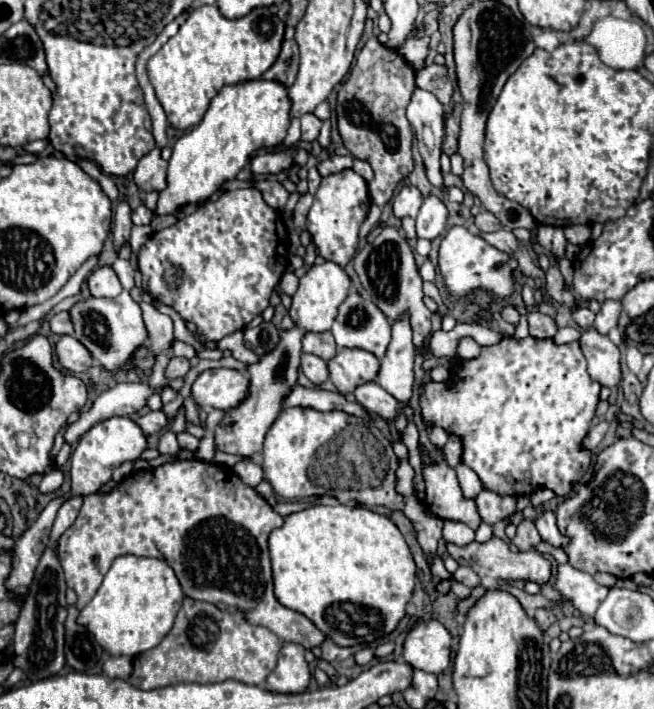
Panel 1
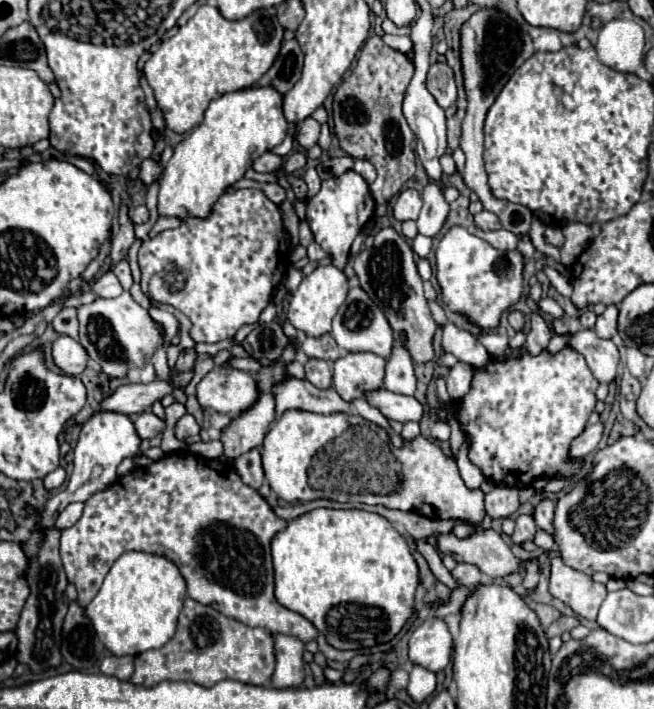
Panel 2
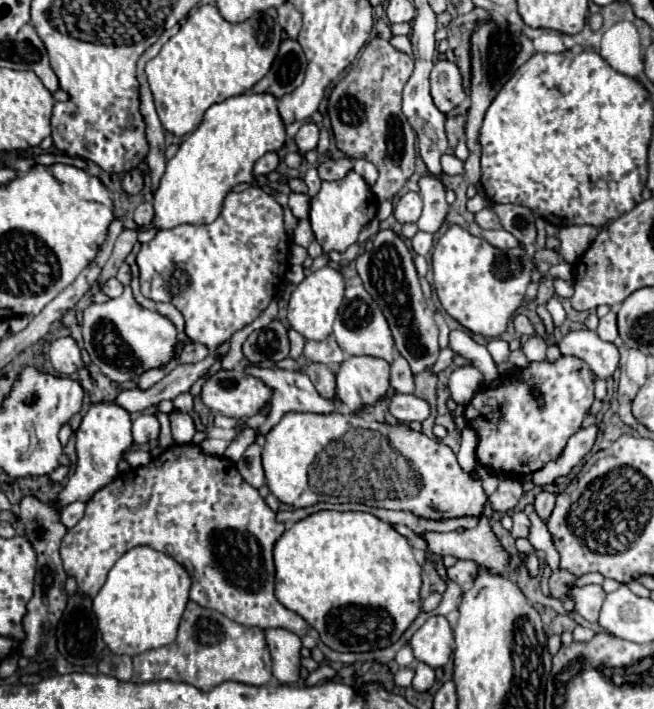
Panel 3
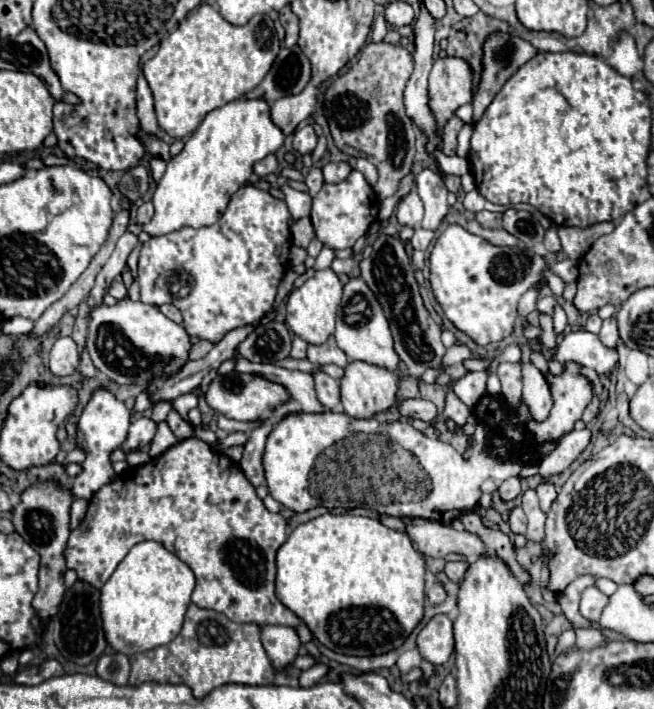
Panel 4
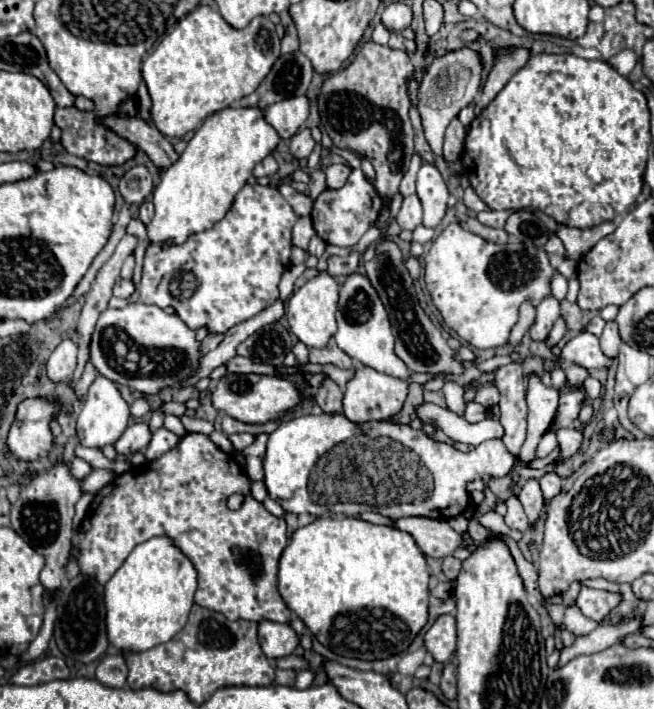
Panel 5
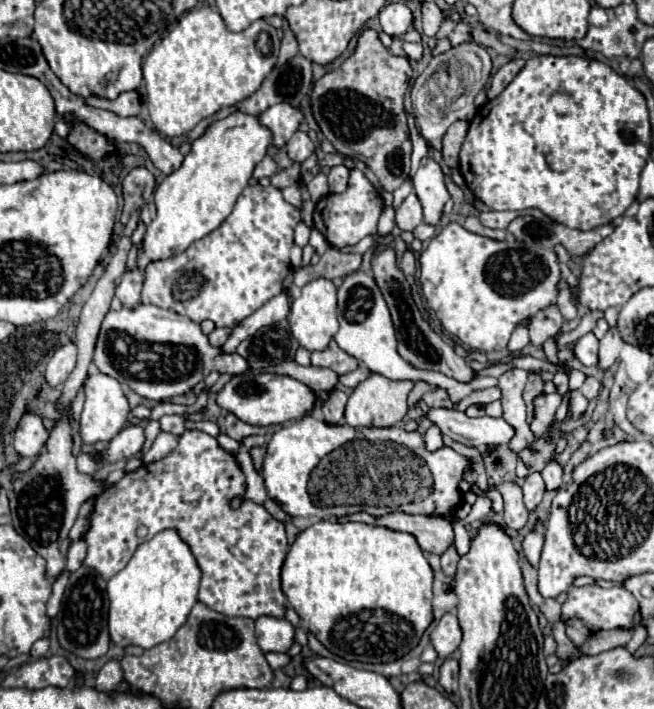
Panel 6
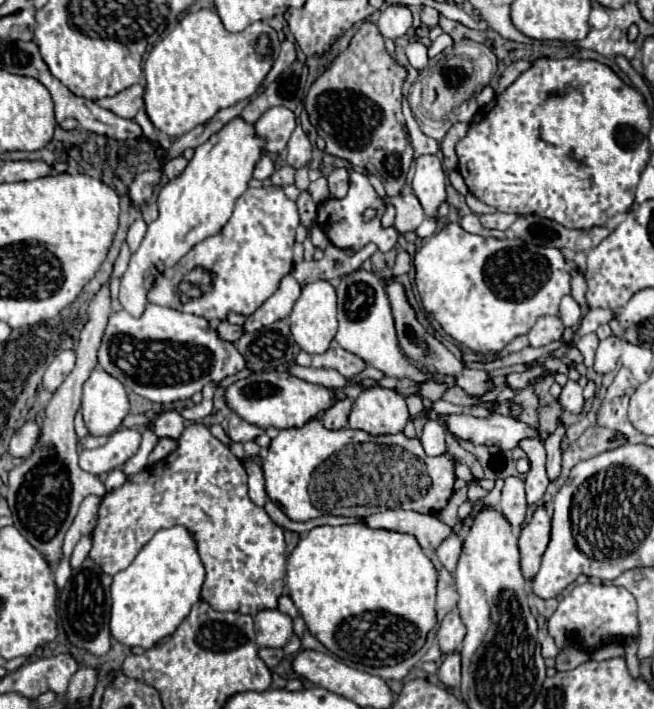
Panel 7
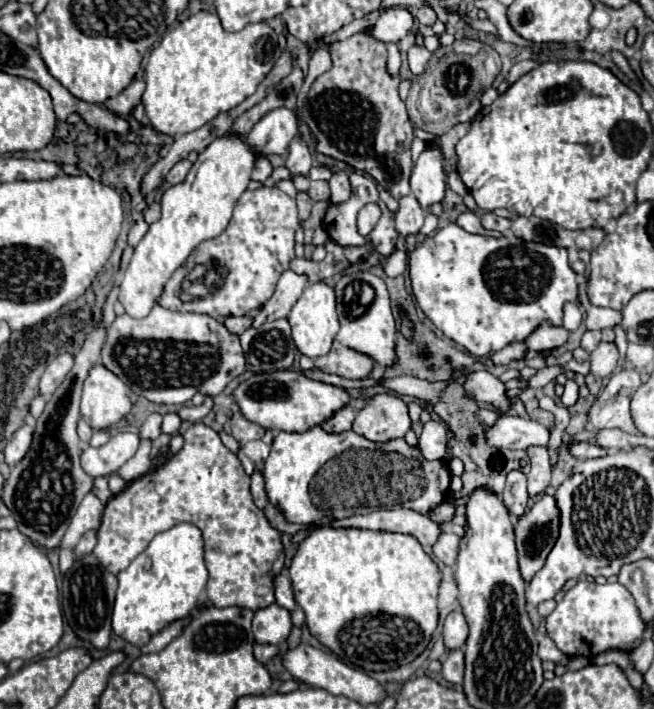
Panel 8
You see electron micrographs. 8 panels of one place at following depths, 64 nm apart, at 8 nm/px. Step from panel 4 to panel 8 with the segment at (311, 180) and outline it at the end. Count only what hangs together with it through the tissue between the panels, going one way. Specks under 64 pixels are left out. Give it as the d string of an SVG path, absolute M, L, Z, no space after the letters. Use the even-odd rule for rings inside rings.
M324 180L318 182L310 182L310 198L312 200L330 200L330 186Z

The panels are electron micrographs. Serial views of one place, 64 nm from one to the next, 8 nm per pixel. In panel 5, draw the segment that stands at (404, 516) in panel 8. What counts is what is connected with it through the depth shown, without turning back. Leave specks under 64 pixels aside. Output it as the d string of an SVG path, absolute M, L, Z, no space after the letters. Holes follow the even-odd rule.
M412 516L412 518L392 520L392 526L414 536L418 548L426 556L434 556L434 558L444 558L444 556L452 554L462 542L460 534L456 530L452 530L446 520Z

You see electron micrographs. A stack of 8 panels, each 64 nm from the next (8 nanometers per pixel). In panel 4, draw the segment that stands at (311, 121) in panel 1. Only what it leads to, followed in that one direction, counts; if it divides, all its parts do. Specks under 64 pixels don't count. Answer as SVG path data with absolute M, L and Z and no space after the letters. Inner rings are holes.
M308 124L308 126L304 126L302 130L294 132L292 148L294 148L296 154L310 154L310 152L314 150L314 146L316 146L316 140L318 140L318 138L316 138L312 126Z

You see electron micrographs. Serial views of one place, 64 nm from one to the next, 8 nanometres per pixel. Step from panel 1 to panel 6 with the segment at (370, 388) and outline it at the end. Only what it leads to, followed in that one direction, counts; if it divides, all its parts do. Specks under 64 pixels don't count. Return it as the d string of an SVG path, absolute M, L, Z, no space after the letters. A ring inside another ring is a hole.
M432 408L428 418L442 430L442 434L466 446L508 446L516 430L504 418L470 418L464 412L448 408Z

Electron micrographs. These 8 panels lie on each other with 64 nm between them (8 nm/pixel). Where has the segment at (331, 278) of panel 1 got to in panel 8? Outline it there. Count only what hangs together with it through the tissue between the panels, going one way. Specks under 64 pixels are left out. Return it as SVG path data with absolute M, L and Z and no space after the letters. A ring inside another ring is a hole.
M316 282L316 284L308 284L302 292L302 296L298 298L298 302L294 304L294 308L288 314L288 322L292 326L292 340L296 344L296 348L308 356L308 358L318 358L328 354L328 350L332 348L332 342L338 334L338 316L336 316L336 298L334 298L334 290L330 286L326 286L324 282Z

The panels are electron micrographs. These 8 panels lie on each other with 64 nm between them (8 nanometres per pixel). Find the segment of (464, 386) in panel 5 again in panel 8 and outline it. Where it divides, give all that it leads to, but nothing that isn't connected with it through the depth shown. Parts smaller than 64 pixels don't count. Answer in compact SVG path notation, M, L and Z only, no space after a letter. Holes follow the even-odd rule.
M354 270L344 274L336 286L336 310L340 320L340 332L336 340L348 348L354 348L362 354L368 354L378 364L392 364L394 362L394 342L396 342L396 324L390 308L388 288L382 278L366 270Z

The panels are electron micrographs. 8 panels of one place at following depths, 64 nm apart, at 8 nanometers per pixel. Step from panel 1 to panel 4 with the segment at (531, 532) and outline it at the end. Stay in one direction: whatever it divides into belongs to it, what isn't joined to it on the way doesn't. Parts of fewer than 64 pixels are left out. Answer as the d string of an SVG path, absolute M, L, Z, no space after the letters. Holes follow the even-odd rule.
M520 506L510 510L510 518L508 518L508 526L514 534L526 534L526 516L522 512Z

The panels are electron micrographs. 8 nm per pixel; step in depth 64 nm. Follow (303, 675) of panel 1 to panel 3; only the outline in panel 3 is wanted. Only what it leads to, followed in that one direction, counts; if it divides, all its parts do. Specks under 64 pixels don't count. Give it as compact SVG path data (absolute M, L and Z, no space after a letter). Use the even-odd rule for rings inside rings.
M268 628L266 644L272 654L274 678L280 684L292 684L298 680L300 670L300 638L284 628Z

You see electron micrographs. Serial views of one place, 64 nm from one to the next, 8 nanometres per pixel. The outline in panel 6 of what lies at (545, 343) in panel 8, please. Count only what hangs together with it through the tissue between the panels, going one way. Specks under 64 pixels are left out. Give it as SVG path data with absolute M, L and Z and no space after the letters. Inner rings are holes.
M550 306L546 310L540 310L530 322L530 342L532 342L532 346L540 348L546 340L558 336L560 330L562 330L562 322L564 322L564 318L562 318L558 306Z

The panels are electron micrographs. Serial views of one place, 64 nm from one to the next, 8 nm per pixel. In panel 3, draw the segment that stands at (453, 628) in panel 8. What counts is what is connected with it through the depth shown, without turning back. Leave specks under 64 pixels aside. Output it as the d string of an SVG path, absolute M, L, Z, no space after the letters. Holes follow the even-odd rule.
M430 616L426 624L412 636L410 646L416 660L426 662L432 668L444 666L452 656L454 636L444 616Z

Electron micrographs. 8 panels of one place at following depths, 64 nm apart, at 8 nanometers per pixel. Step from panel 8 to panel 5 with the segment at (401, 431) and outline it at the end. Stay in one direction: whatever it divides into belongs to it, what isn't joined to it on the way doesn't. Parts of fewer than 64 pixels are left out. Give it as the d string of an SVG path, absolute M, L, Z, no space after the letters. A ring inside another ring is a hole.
M362 368L356 370L356 376L346 384L344 392L344 416L354 422L354 424L364 424L364 422L378 422L378 420L390 420L394 418L408 396L408 388L412 382L428 382L430 374L412 374L406 380L398 380L386 374L380 374L372 368Z

